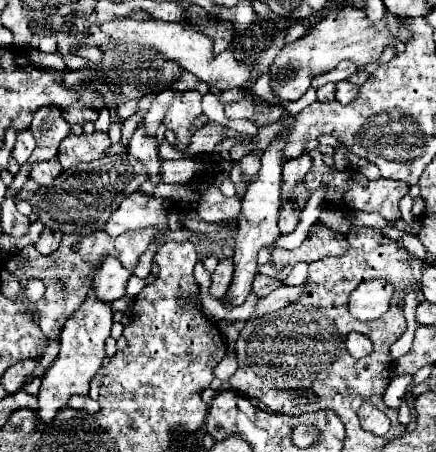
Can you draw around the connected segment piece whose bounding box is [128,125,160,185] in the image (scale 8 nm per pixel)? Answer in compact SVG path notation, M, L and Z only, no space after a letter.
M144 125L136 129L130 145L128 145L130 153L140 159L146 169L148 169L148 177L154 185L160 183L160 157L158 157L158 141L156 137L150 137L148 133L144 133Z

